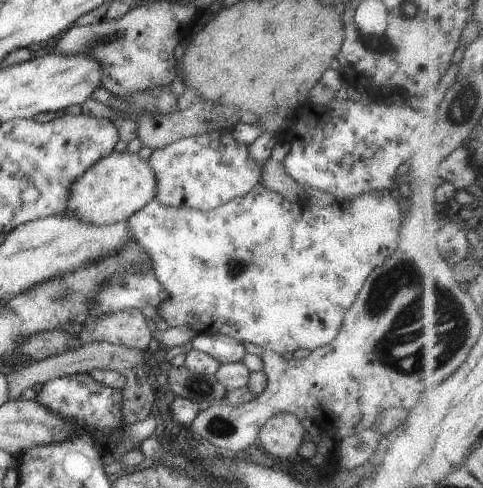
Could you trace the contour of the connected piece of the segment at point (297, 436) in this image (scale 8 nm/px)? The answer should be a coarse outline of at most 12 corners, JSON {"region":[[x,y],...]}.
{"region":[[295,416],[265,420],[258,443],[273,459],[294,458],[303,443]]}

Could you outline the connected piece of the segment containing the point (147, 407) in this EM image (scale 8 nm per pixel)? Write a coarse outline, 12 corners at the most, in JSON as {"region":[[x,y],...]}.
{"region":[[83,344],[7,374],[7,401],[27,388],[93,370],[115,371],[121,421],[139,423],[155,400],[146,351]]}

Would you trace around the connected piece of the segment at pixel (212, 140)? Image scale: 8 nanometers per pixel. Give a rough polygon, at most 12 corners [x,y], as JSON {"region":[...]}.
{"region":[[230,131],[151,152],[154,198],[210,210],[250,192],[262,163]]}

